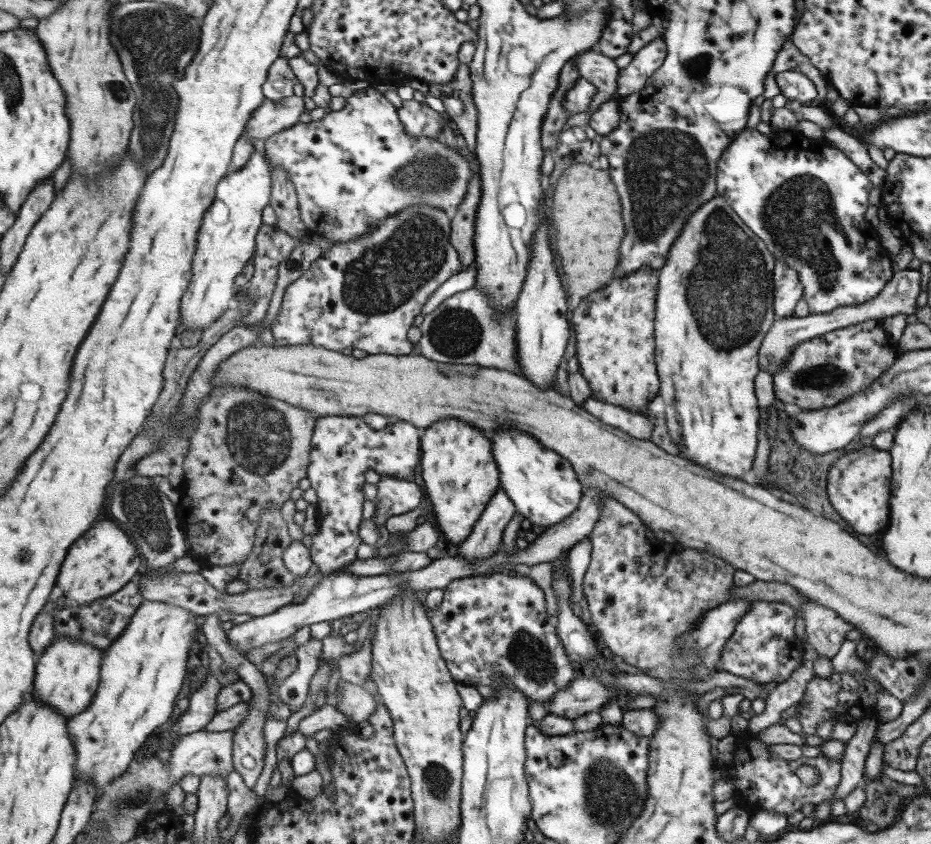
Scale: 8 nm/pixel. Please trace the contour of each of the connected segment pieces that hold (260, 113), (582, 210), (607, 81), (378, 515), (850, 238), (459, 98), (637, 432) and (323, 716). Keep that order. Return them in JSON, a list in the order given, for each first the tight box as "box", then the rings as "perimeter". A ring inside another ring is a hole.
[{"box":[248,95,305,145],"perimeter":[[[293,95],[279,102],[270,98],[253,112],[248,122],[248,133],[252,141],[262,145],[271,135],[287,130],[299,123],[299,116],[305,112],[305,98]]]},{"box":[552,163,623,298],"perimeter":[[[579,163],[563,171],[552,198],[552,221],[557,228],[557,252],[567,278],[566,291],[585,298],[615,278],[613,270],[623,236],[619,196],[606,170],[593,170],[589,164]]]},{"box":[574,50,619,115],"perimeter":[[[596,50],[585,51],[585,54],[577,55],[574,67],[578,70],[581,78],[596,88],[596,93],[587,105],[590,115],[602,102],[613,100],[616,88],[619,87],[619,83],[617,83],[619,68],[613,63],[613,58],[605,57],[603,53],[598,53]]]},{"box":[370,475,425,548],"perimeter":[[[383,475],[377,483],[375,496],[375,510],[370,517],[378,528],[380,537],[373,544],[373,548],[385,545],[389,539],[386,523],[395,515],[404,515],[415,510],[425,500],[425,489],[414,481],[405,481],[399,477]]]},{"box":[716,127,892,314],"perimeter":[[[744,127],[733,139],[733,142],[730,142],[729,146],[723,150],[716,164],[716,195],[721,197],[745,223],[745,226],[761,242],[766,244],[766,249],[772,254],[773,258],[782,260],[790,269],[797,271],[802,286],[802,298],[808,306],[808,314],[825,314],[837,307],[852,307],[864,303],[866,300],[877,296],[885,283],[892,277],[891,256],[881,247],[877,231],[863,219],[863,213],[868,205],[867,196],[869,196],[871,188],[872,184],[867,177],[839,149],[833,147],[831,141],[803,137],[795,128],[778,129],[767,134],[761,134],[756,129]]]},{"box":[431,64,478,154],"perimeter":[[[460,64],[456,78],[451,84],[431,86],[431,94],[441,98],[447,116],[455,127],[455,132],[462,135],[468,150],[476,154],[478,131],[478,108],[473,94],[473,81],[470,65]]]},{"box":[581,398,654,441],"perimeter":[[[587,398],[581,408],[592,416],[600,418],[604,424],[612,425],[621,432],[637,440],[648,441],[654,428],[653,418],[641,413],[631,413],[626,409]]]},{"box":[299,705,351,742],"perimeter":[[[323,705],[299,722],[299,731],[305,736],[305,742],[317,732],[325,728],[347,727],[351,725],[351,719],[337,707]]]}]

